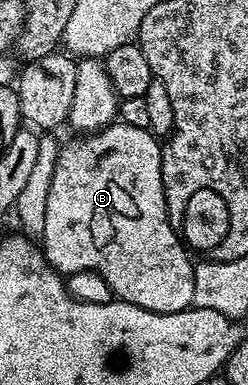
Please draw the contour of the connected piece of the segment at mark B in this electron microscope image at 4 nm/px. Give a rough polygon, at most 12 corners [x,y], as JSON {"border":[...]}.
{"border":[[161,143],[61,145],[44,258],[150,312],[194,300]]}

